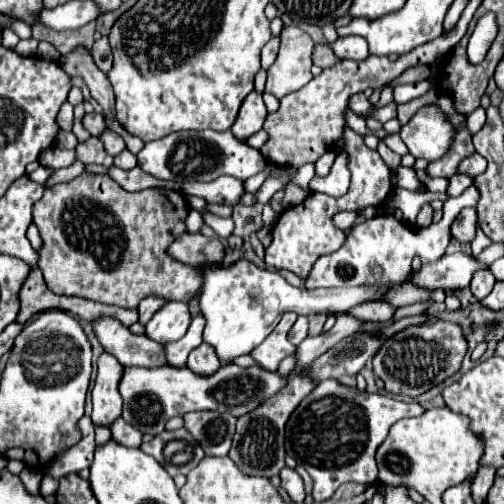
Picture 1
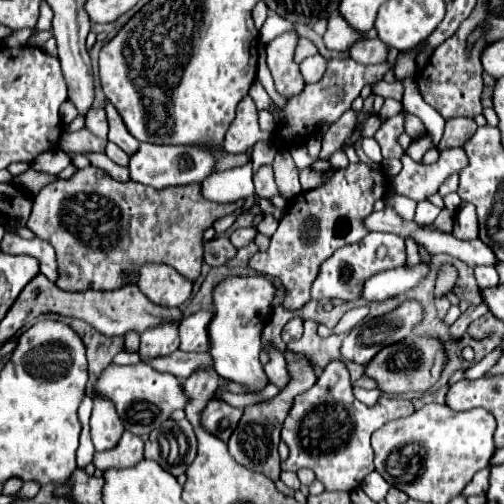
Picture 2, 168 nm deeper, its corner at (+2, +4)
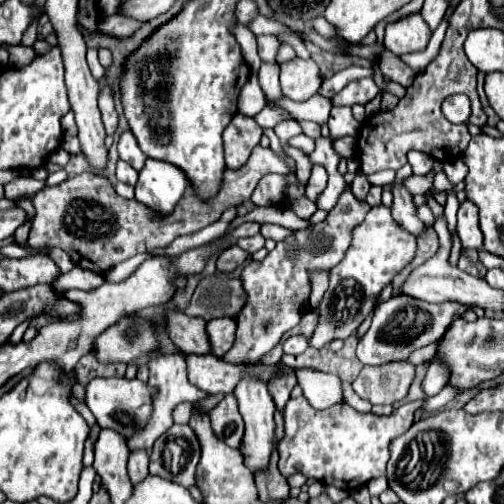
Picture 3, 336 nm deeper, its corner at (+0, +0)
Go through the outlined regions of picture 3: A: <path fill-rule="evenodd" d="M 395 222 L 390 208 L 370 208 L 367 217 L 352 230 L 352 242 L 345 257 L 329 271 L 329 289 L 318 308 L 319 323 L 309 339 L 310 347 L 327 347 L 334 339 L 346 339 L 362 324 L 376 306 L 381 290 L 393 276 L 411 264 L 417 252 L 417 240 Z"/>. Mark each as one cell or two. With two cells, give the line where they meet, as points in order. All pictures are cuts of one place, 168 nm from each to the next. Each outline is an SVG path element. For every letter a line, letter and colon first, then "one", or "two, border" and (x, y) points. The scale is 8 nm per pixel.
A: one

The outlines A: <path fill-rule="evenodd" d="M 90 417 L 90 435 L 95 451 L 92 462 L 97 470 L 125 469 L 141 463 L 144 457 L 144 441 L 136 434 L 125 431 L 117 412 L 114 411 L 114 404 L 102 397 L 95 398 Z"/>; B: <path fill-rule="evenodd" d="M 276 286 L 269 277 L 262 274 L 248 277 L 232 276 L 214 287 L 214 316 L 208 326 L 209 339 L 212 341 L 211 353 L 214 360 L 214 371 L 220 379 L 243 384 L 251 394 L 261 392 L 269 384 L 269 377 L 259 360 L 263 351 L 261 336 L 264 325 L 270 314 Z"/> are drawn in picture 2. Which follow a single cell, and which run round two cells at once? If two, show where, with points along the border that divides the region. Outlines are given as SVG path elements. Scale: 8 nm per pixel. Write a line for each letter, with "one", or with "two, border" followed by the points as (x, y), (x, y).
A: two, border (125, 432), (120, 436), (114, 448), (95, 452)
B: one

